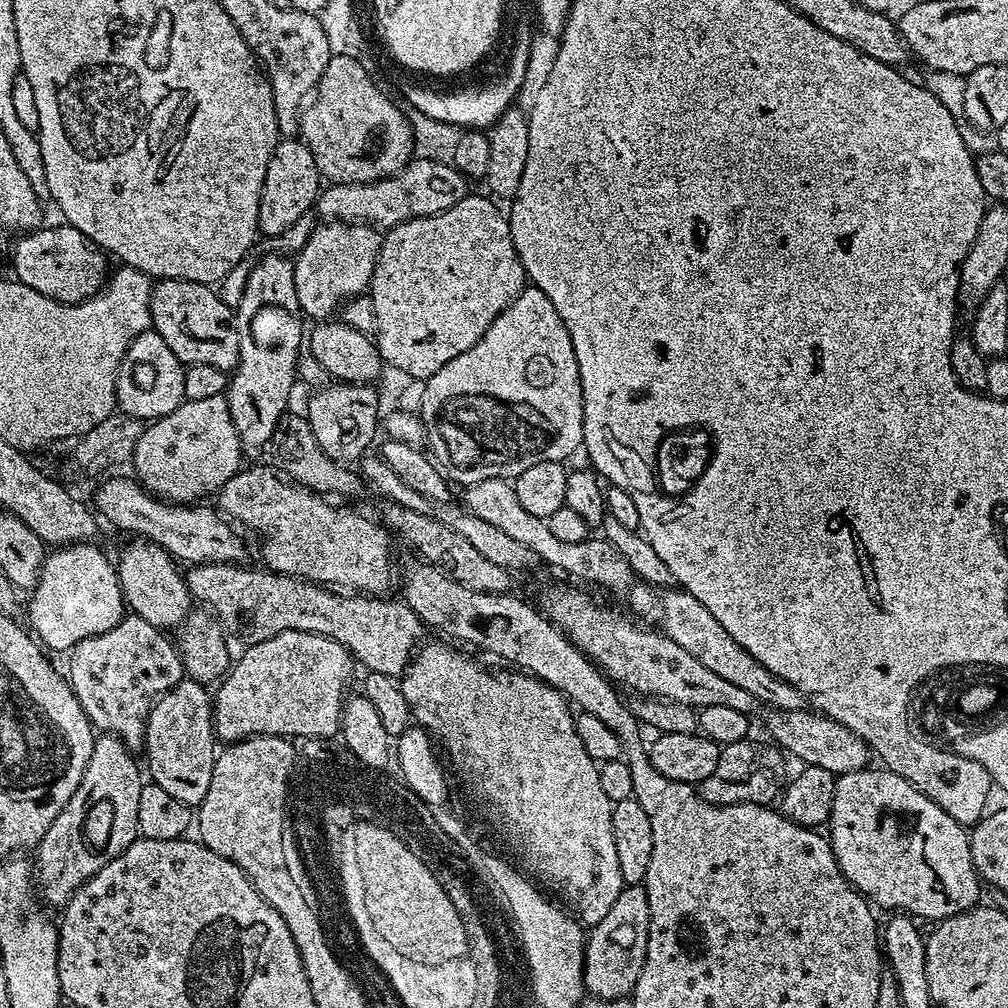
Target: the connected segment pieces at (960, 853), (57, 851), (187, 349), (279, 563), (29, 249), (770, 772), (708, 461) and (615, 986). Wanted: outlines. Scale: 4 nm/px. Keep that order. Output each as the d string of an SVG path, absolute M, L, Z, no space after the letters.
M869 766L857 772L847 772L837 776L836 785L834 786L834 806L832 807L832 816L828 819L826 825L826 832L830 837L834 858L842 870L842 874L852 884L853 888L865 900L875 905L877 909L879 909L878 907L892 908L888 910L895 910L897 913L907 914L913 918L919 918L921 921L932 920L931 922L939 922L946 919L947 916L953 916L959 912L965 912L968 908L977 907L982 881L976 875L976 867L970 858L969 833L966 831L965 825L959 824L954 818L950 818L950 814L946 814L946 810L942 810L942 806L930 802L930 798L926 798L926 794L922 794L922 790L918 790L899 771L883 772L880 768Z
M100 734L96 736L96 741L94 742L94 750L90 754L90 762L86 766L84 771L84 777L82 782L78 786L78 790L74 790L74 794L70 798L70 802L66 802L66 806L58 814L58 818L54 818L54 822L50 826L50 830L46 830L46 834L41 838L38 847L35 849L34 855L36 855L36 860L34 859L34 884L46 899L52 904L57 904L57 906L63 906L67 904L69 898L72 896L73 892L77 892L79 888L85 882L90 879L94 874L98 874L98 870L102 870L113 860L118 858L129 846L134 843L138 838L138 833L140 827L138 826L138 794L140 793L142 787L142 779L140 780L140 768L136 765L136 760L133 753L124 743L117 738L117 736L110 736L107 734Z
M164 279L157 281L151 292L150 312L153 331L166 342L181 364L187 366L210 365L230 372L240 360L241 340L238 338L235 309L220 300L219 293L211 286L190 282L186 279Z
M275 467L247 468L231 476L220 487L218 508L225 517L233 521L252 520L253 526L260 528L260 536L264 539L264 560L268 563L265 565L271 571L285 576L303 578L321 586L351 590L356 594L383 597L387 593L384 591L392 580L392 552L388 549L390 532L383 523L375 519L372 521L370 517L363 516L352 508L339 508L336 505L339 503L325 498L321 493L311 492L308 488L293 484Z
M67 222L61 225L61 228L41 226L15 241L10 252L16 267L14 276L19 283L38 290L38 294L59 304L80 304L98 291L101 253L77 228Z
M747 738L721 747L718 766L714 766L712 773L706 778L702 778L702 782L698 786L700 797L711 804L768 806L781 795L786 784L786 777L789 775L787 764L789 761L786 759L785 753L771 743L768 743L769 745L755 744L753 740Z
M688 420L688 424L672 424L656 436L656 444L652 444L652 489L651 496L659 500L683 502L704 484L704 476L708 476L708 468L716 464L716 452L720 452L720 436L716 436L716 428L705 420Z
M625 885L619 892L618 898L610 906L609 913L602 921L594 924L585 939L584 950L584 985L592 995L612 1000L622 996L627 997L641 976L642 966L645 965L646 946L649 940L649 898L643 885Z

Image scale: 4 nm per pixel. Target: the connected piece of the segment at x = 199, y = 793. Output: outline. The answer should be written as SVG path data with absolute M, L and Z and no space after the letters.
M183 679L153 703L148 714L144 754L151 781L191 808L199 807L208 792L216 757L212 724L212 696L196 680Z

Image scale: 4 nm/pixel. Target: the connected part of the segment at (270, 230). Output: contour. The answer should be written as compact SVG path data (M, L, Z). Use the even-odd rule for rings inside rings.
M296 138L277 141L274 154L271 155L270 162L267 164L263 194L260 196L259 233L266 234L268 238L281 235L315 205L321 188L321 174L304 142Z

